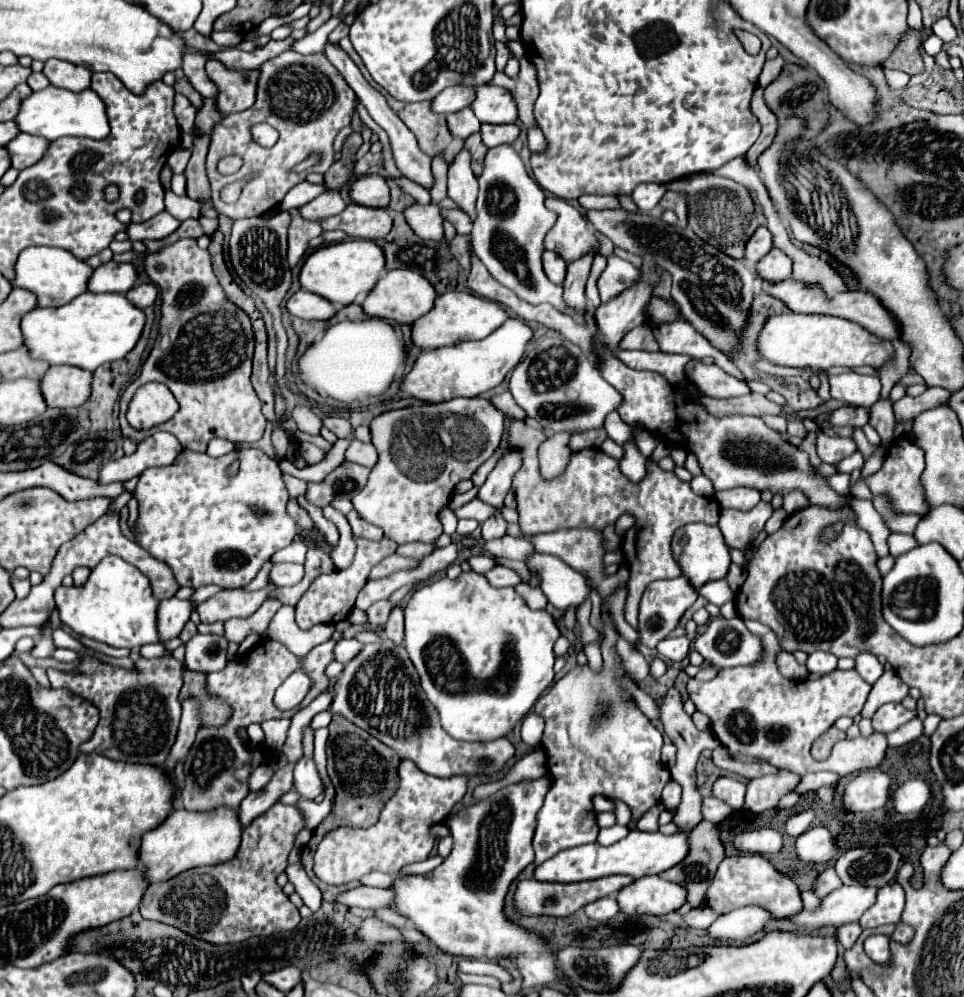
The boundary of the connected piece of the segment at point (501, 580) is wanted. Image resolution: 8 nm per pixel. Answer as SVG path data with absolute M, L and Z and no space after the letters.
M500 564L490 568L484 576L492 586L516 586L516 584L520 584L520 576L514 570L500 566Z

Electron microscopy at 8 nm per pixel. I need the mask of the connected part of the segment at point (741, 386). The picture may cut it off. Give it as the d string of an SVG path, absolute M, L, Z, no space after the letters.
M692 360L686 366L686 376L694 386L698 386L710 398L732 398L732 396L744 396L750 392L746 382L726 374L716 364L706 366L702 362Z

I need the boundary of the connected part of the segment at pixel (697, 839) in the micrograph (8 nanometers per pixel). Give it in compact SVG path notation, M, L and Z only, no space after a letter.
M702 820L692 832L690 832L690 854L674 868L670 868L666 874L662 874L662 878L670 880L670 882L678 882L680 886L684 886L688 890L688 902L692 906L700 906L706 898L706 890L716 874L716 868L720 866L720 862L726 858L724 854L724 846L720 842L720 832L718 832L718 826L708 822L708 820Z

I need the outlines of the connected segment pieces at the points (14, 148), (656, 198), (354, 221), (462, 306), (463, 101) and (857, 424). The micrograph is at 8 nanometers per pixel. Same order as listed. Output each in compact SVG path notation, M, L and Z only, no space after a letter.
M20 134L18 138L14 138L14 142L8 144L8 150L12 156L12 166L16 170L24 170L24 168L34 166L36 162L40 162L44 158L48 146L50 146L48 138Z
M642 184L642 186L636 186L636 190L632 192L632 198L638 210L652 210L656 208L664 192L666 192L664 184Z
M348 206L338 218L328 218L322 222L324 230L344 230L354 238L380 240L392 228L392 218L384 208L368 206Z
M446 292L436 298L434 310L426 314L424 318L418 318L412 326L412 342L422 348L442 348L442 346L454 346L464 340L482 340L494 330L498 330L510 316L498 302L490 302L482 296L468 294L468 292Z
M450 86L434 98L434 110L448 114L448 112L458 112L466 106L470 106L476 98L476 88L474 86Z
M842 406L832 412L830 422L834 426L852 426L852 428L862 428L868 424L868 410L866 408L856 408L856 406Z

